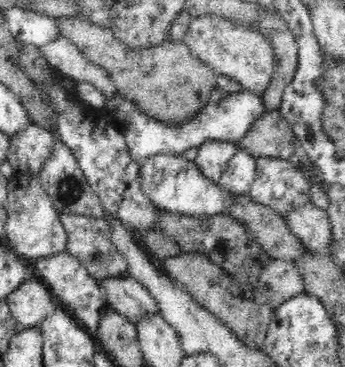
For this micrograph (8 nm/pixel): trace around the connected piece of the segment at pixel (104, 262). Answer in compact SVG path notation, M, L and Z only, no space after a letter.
M62 213L60 220L67 232L66 251L79 259L85 270L97 281L109 277L129 277L129 265L110 240L110 225L107 218L94 218L75 213Z

